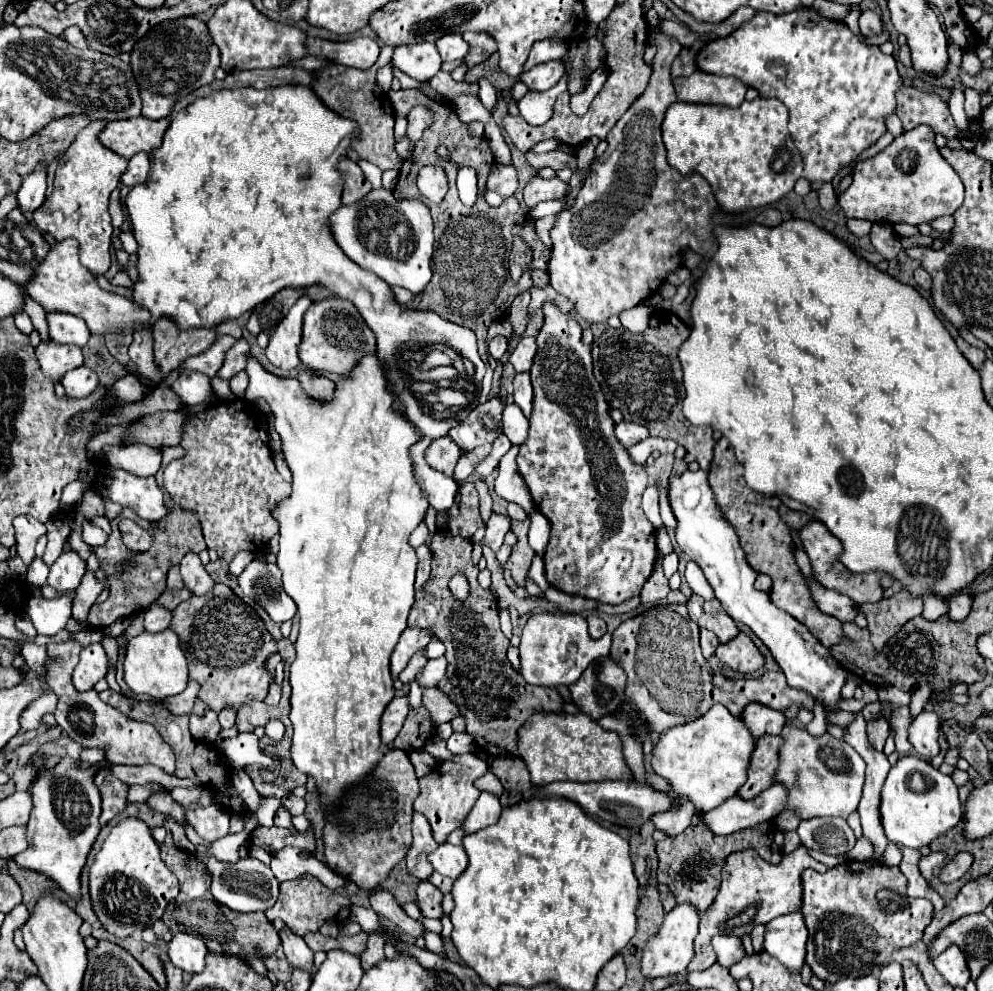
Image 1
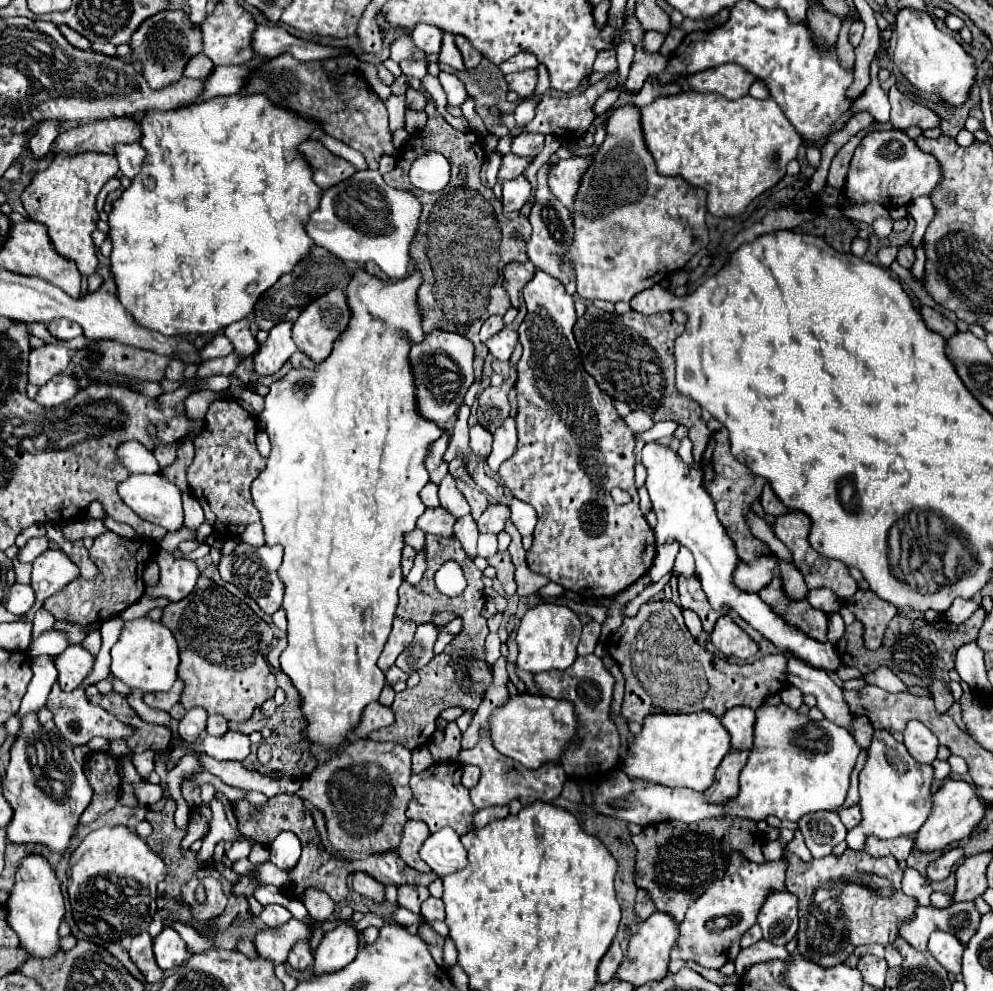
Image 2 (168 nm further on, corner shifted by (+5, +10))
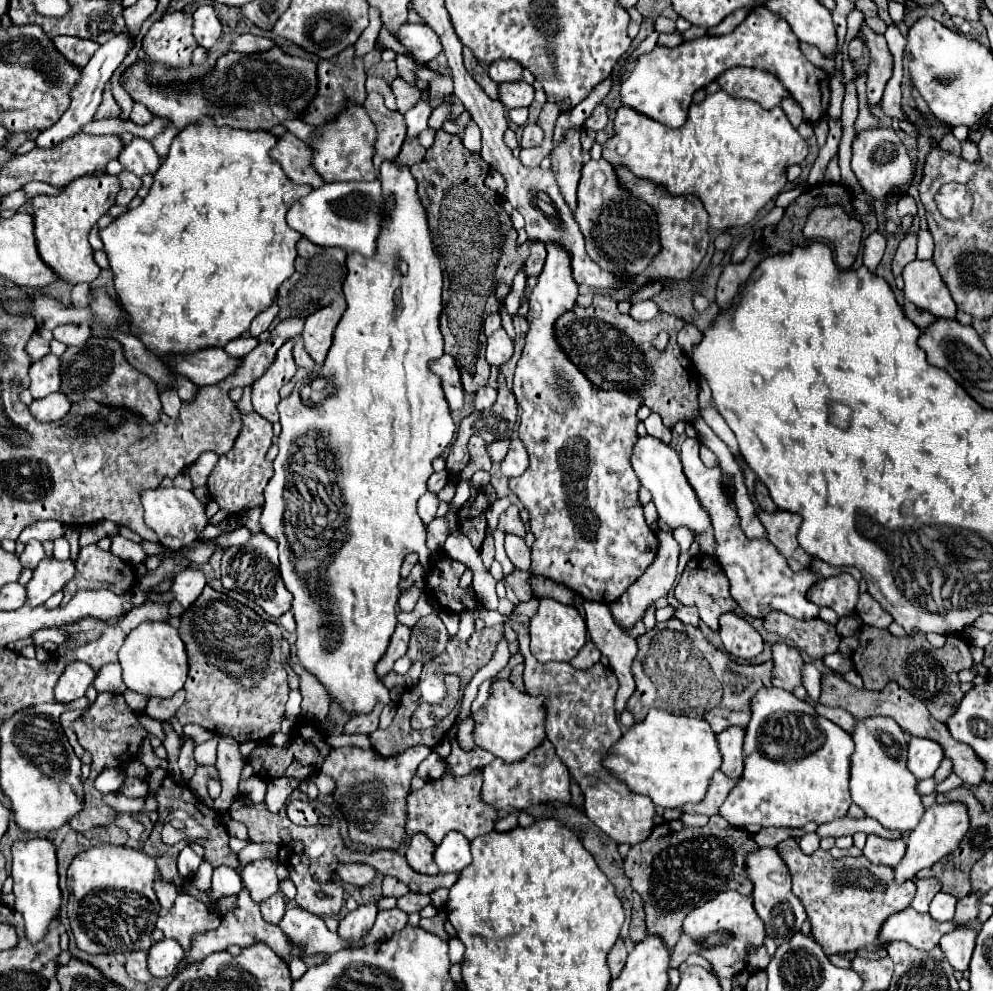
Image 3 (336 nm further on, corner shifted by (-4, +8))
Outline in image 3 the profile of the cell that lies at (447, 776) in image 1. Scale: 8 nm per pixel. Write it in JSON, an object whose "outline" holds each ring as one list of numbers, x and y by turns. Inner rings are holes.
{"outline":[[447,773,445,777,429,779,425,787,413,791,407,797,407,833,411,835,425,833,427,837,431,837,435,845,439,845,439,841,449,831,459,831,469,841,493,831,493,821,497,819,497,811,489,809,489,805,481,801,479,791,481,791,481,777,473,777,473,775,451,777,451,773]]}

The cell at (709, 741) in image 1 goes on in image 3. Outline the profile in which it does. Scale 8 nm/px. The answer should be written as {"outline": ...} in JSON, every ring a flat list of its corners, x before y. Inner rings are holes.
{"outline":[[649,709,645,721,635,723,613,747,603,761,607,769,617,775,633,793,647,795,653,799,657,809,675,809,683,807,685,803,699,803,707,795,709,783,713,773,721,767,721,751,717,743,717,735,713,733,711,725,703,719,685,717,685,715,671,715,661,709]]}

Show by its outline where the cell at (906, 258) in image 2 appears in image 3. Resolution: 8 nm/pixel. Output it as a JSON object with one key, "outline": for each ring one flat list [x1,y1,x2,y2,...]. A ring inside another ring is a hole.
{"outline":[[907,233,905,239,899,243,899,249,895,253,895,259,893,259,893,273,895,277,901,275,903,267,911,261,917,259,917,235,915,233]]}

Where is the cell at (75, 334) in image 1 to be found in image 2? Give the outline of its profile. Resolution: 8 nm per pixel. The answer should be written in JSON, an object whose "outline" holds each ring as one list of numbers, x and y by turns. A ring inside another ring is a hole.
{"outline":[[56,319,48,325,48,331,52,337,56,339,74,339,74,337,80,337,82,335,82,327,78,327,78,323,74,321,68,321,68,319]]}

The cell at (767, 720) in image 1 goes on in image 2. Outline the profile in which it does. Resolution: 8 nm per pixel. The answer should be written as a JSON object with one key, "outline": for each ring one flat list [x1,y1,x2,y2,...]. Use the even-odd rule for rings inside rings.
{"outline":[[734,707,726,711,726,715,720,719,730,735,730,751,746,751,752,747,754,735,754,709,750,707]]}

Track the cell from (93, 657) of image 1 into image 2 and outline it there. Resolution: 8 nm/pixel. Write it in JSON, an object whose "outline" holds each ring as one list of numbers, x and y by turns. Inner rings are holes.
{"outline":[[72,645,66,647,54,663,58,669,56,681,62,687,62,691,74,691,80,685,80,681,92,671,94,657,82,645]]}

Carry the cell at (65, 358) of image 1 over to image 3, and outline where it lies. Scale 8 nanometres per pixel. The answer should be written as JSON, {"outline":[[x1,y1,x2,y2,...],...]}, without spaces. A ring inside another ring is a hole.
{"outline":[[53,353,45,355,43,359,35,361,29,369,29,377,31,377,31,395,35,399,47,397,53,391,61,389,61,359]]}

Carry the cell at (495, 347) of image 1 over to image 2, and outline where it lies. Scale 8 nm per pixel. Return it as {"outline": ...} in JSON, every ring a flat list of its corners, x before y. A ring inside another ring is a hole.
{"outline":[[492,315,492,317,488,317,488,319,484,321,482,329,480,329,480,339,482,339,482,341,490,339,490,337,492,337,492,335,496,335,496,333,498,333,502,327,504,327,504,323,502,323,502,317,498,317,498,315]]}

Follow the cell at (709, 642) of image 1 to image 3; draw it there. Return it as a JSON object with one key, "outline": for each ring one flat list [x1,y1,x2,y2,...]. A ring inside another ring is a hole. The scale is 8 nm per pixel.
{"outline":[[679,607,679,609,675,611,675,617,681,619,683,623,693,625,693,627,699,627,699,621,701,621,701,617,699,617,699,613,697,613,697,607]]}

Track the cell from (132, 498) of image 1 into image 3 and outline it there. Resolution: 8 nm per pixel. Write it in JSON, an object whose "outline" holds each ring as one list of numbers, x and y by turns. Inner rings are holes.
{"outline":[[157,487,141,491,141,505,145,509,145,523,159,535,159,541,169,549,179,549,193,543,207,525,205,505,193,495,193,491,177,487]]}

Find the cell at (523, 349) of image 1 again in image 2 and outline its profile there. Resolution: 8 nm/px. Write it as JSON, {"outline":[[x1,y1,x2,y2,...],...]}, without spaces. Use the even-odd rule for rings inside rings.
{"outline":[[504,327,502,331,498,331,492,339,488,339,484,345,488,347,488,353,500,361,508,361,512,351,514,351,514,345,518,341,518,333]]}

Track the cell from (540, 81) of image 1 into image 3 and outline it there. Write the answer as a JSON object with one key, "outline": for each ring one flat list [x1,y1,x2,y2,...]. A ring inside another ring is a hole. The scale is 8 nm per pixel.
{"outline":[[511,81,511,83,501,83,499,85,499,99,503,101,505,107,529,107,533,103,533,85,527,81]]}

